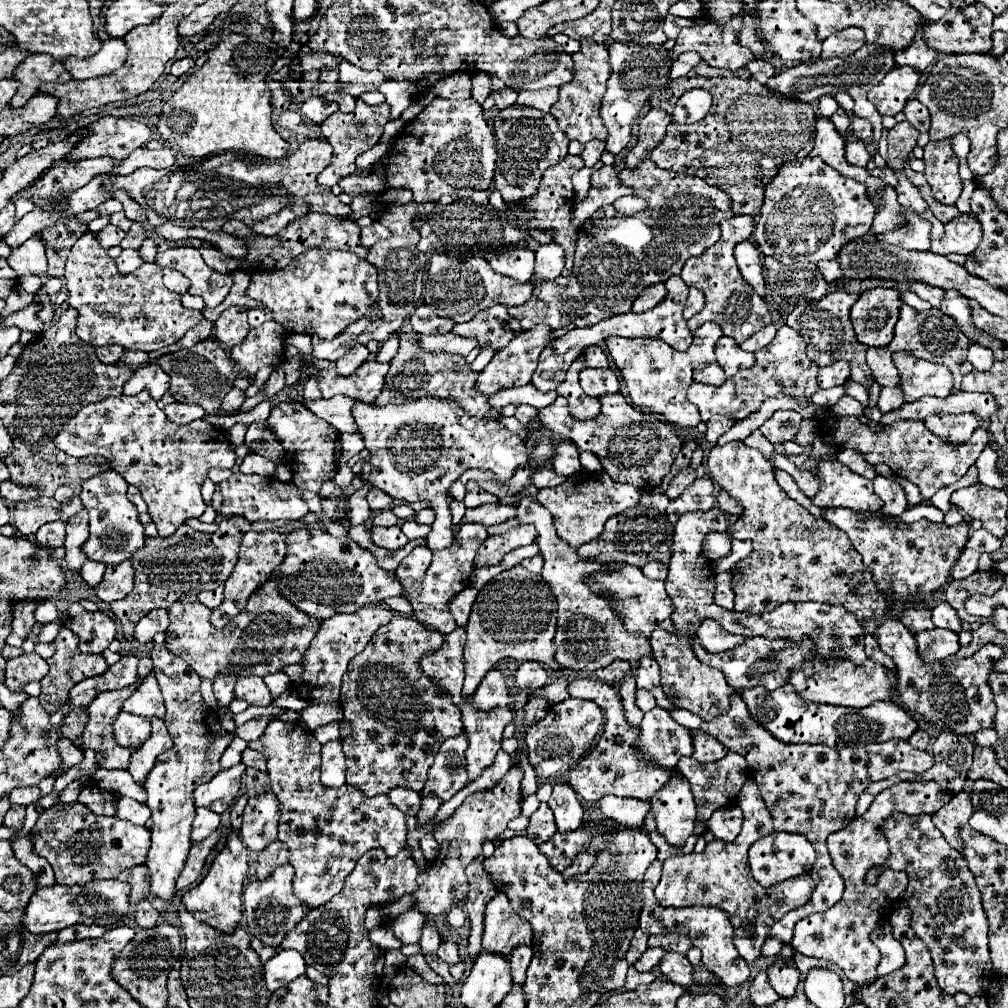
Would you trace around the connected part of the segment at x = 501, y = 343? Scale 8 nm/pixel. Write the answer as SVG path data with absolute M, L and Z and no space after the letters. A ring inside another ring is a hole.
M492 306L482 312L478 312L470 322L456 324L452 328L452 334L464 336L464 338L476 338L480 348L492 348L492 350L502 350L506 344L522 332L518 320L514 320L508 312L506 306Z

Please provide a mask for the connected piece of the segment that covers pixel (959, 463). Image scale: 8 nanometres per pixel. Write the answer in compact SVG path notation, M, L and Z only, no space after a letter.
M828 414L820 420L820 426L822 426L822 434L830 434L838 448L852 448L856 452L862 452L866 462L870 462L872 466L878 462L888 464L892 472L914 482L920 488L924 498L932 498L934 492L940 490L942 486L958 482L968 472L968 468L976 462L984 446L988 444L988 432L984 428L976 428L972 438L966 444L950 446L946 440L940 440L938 436L934 436L924 426L922 420L896 420L884 430L874 432L856 416L842 418L842 416Z

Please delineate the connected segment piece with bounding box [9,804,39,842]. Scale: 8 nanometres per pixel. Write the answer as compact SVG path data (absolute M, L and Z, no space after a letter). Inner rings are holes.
M30 804L26 807L26 815L23 829L19 830L15 835L13 835L9 841L13 841L17 837L25 837L35 826L37 820L39 818L39 813L36 811L35 805Z

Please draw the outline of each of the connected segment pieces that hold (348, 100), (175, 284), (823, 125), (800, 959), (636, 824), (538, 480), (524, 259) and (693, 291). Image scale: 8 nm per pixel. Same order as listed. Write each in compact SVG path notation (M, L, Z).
M328 94L328 100L336 100L340 104L340 112L354 112L356 98L348 94Z
M164 268L164 284L166 288L180 294L184 294L190 288L190 282L178 270L170 270L170 268Z
M818 116L818 120L816 120L814 148L810 150L810 156L820 156L826 164L830 164L832 168L836 168L844 176L850 176L850 178L854 178L858 182L864 182L868 186L868 194L874 196L874 192L880 190L880 188L884 188L886 184L880 178L870 176L866 168L850 166L846 162L846 158L844 158L844 146L846 146L846 142L840 138L840 134L836 132L834 124L830 124L828 118Z
M798 954L796 958L794 958L794 964L796 964L796 968L800 968L800 978L806 978L806 974L808 974L808 970L810 968L824 968L822 964L822 960L814 960L814 958L806 958L806 956L802 956L802 954Z
M604 796L600 802L600 810L606 818L626 826L626 828L642 828L644 818L650 810L648 802L636 798L618 798L618 796Z
M550 466L538 468L538 470L534 470L534 474L532 474L532 482L534 482L536 488L558 486L558 484L562 484L562 480L566 480L566 478L564 478L564 476L558 476Z
M514 248L506 250L498 256L490 258L490 266L504 276L510 276L518 282L528 282L534 272L534 252L528 248Z
M690 288L690 296L688 296L688 302L686 302L686 308L684 308L684 318L692 318L694 314L698 314L700 310L704 308L704 296L698 288Z

